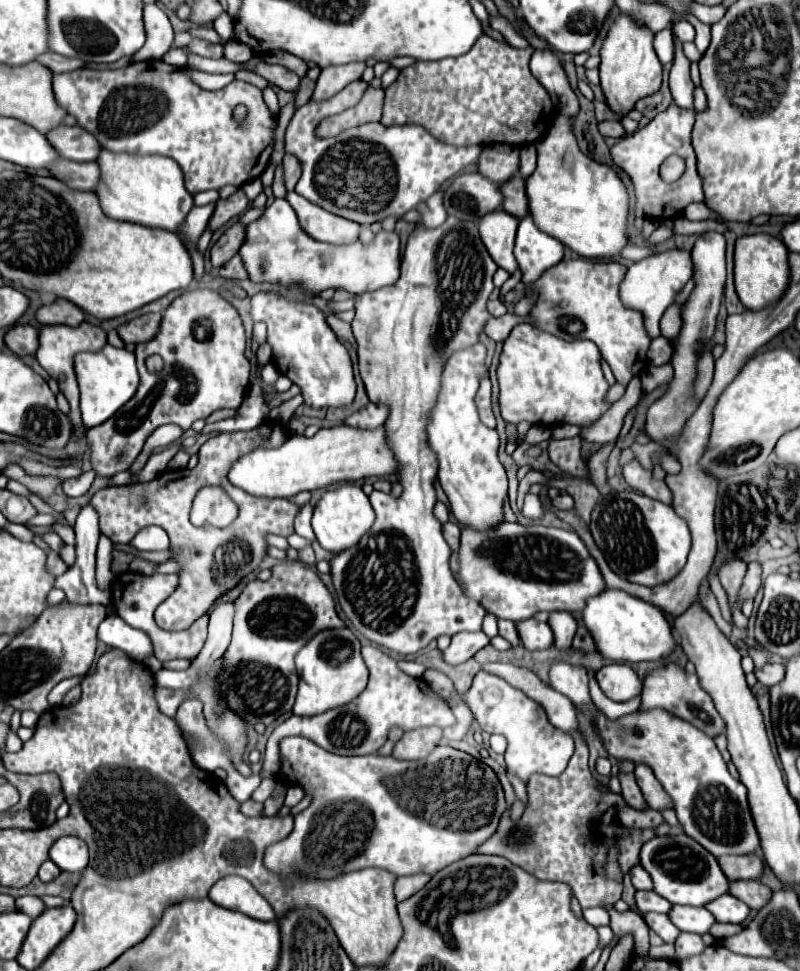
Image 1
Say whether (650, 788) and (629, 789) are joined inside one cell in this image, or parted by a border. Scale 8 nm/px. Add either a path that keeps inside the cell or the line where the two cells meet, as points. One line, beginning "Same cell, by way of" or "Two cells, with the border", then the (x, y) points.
Two cells, with the border (634, 772), (637, 784), (641, 789), (641, 794), (643, 794), (645, 802), (648, 804), (648, 808)

